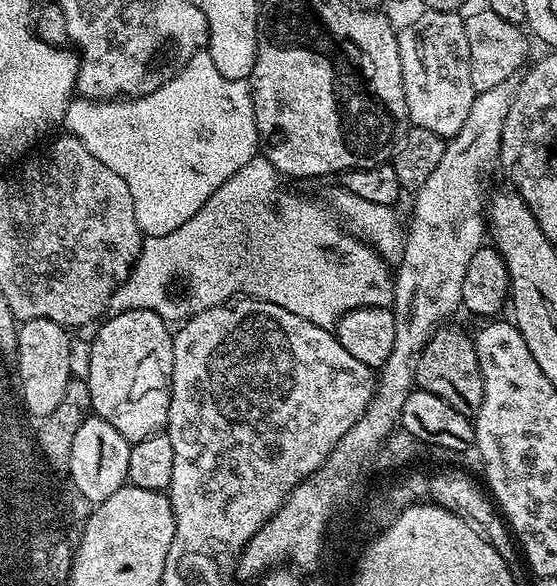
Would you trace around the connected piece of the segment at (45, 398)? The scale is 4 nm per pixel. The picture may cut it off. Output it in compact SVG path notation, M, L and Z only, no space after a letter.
M27 319L17 330L21 346L22 376L16 380L16 387L20 392L20 403L25 414L27 411L28 414L35 415L35 420L41 421L48 413L52 413L52 409L56 409L56 405L60 405L72 378L70 339L66 336L69 334L67 328L47 319Z

